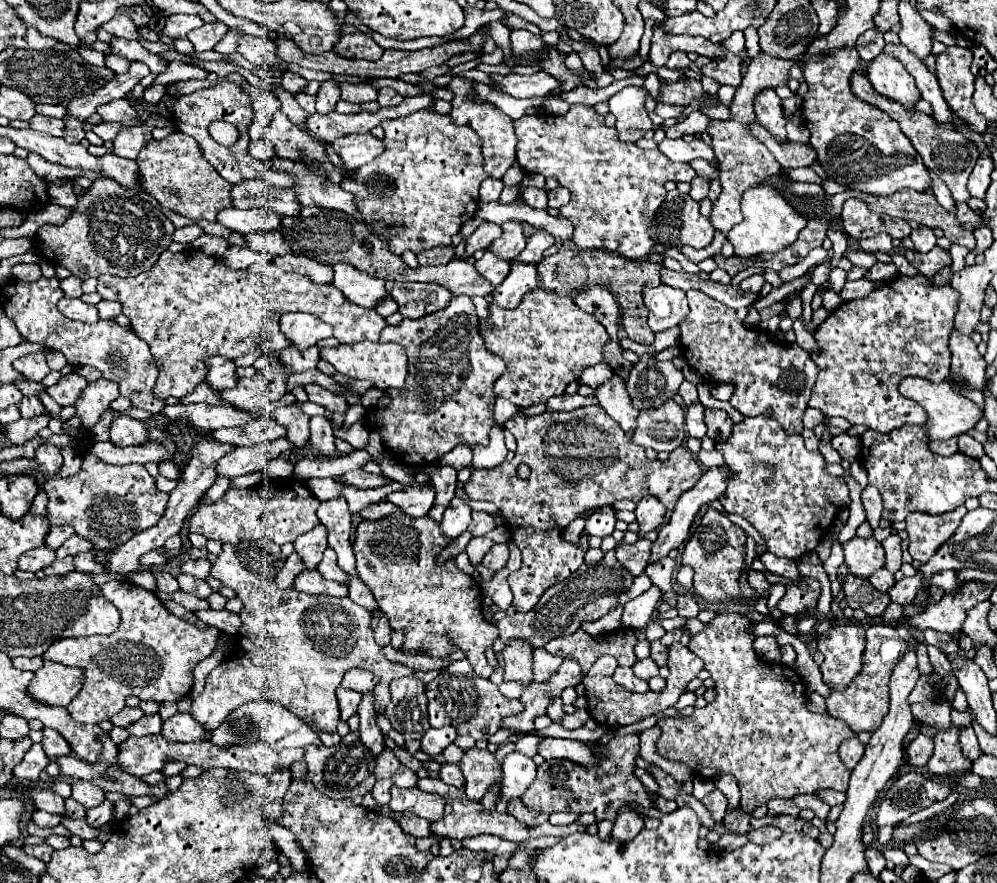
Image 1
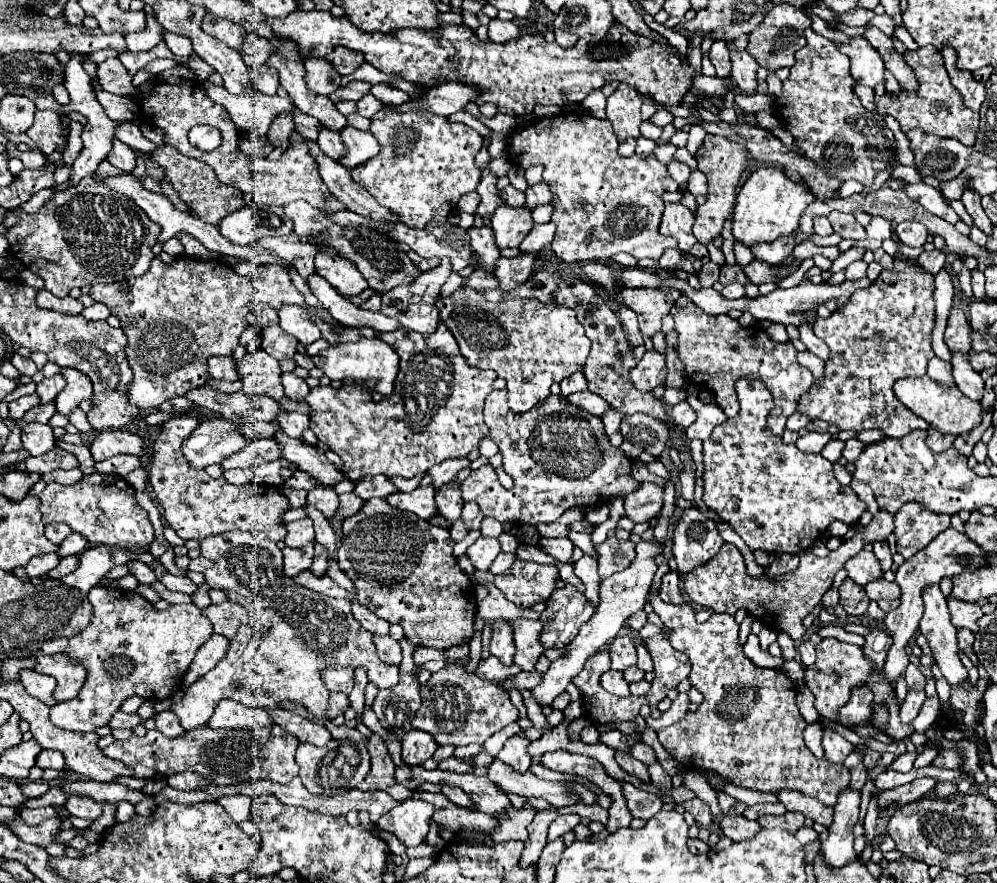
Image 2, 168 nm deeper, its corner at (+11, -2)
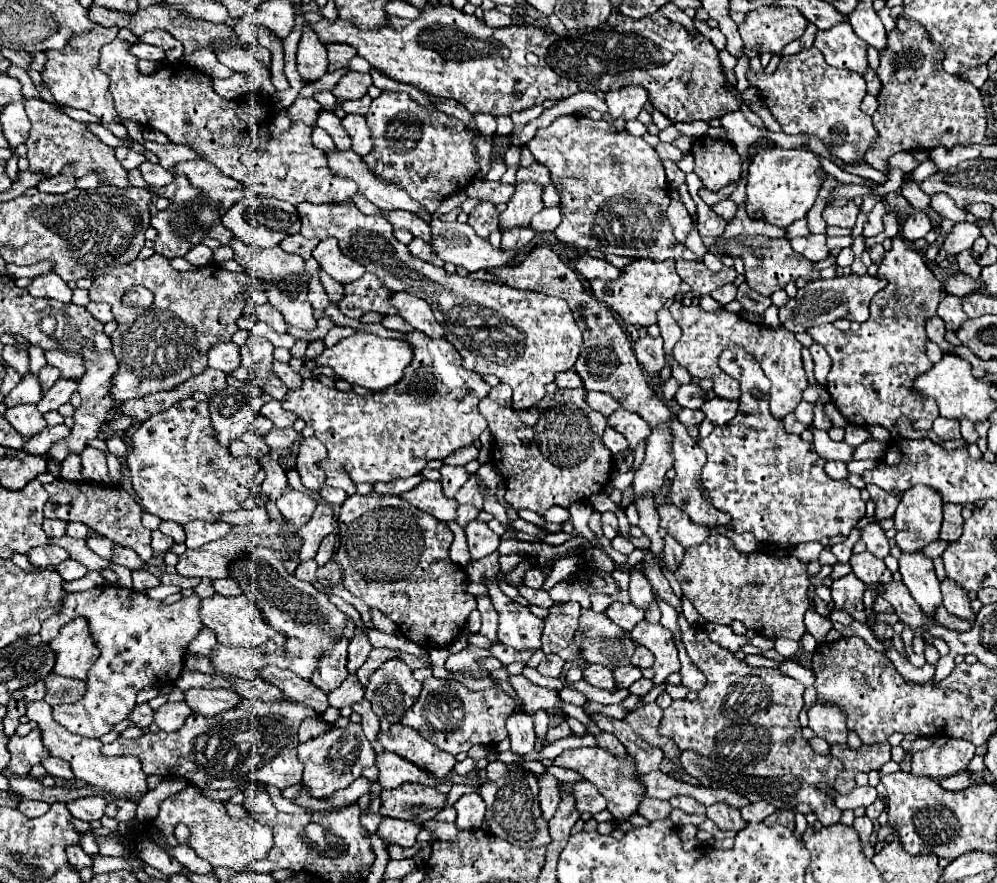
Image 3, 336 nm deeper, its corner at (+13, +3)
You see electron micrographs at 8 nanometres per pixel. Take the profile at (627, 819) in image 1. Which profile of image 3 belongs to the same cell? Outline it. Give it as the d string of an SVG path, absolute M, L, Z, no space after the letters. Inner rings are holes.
M582 747L582 749L566 749L566 751L562 751L554 759L554 765L578 771L584 779L588 779L590 783L594 783L596 789L608 801L608 811L618 821L628 819L630 815L634 815L636 809L638 809L638 803L644 797L644 785L636 781L638 773L634 769L632 757L628 757L628 759L616 759L608 751L604 751L602 747Z

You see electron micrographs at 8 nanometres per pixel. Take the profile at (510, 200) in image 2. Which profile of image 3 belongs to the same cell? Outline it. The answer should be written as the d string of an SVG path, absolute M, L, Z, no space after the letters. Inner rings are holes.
M474 179L466 187L466 195L474 197L478 201L490 201L490 203L508 203L508 199L514 193L514 185L504 185L504 183L492 183L492 181L480 181Z

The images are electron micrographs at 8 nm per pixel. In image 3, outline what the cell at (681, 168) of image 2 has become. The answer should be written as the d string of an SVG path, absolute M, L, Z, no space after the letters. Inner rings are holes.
M660 143L660 145L656 147L656 151L658 151L660 159L670 159L670 161L674 161L674 163L678 163L678 161L686 155L686 151L682 151L682 149L678 149L678 147L670 145L670 143Z

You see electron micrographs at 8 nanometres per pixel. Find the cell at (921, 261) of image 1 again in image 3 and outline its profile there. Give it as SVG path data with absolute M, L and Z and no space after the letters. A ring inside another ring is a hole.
M970 221L956 223L954 229L952 229L952 233L950 233L950 235L946 237L946 241L942 243L940 253L938 253L936 259L930 261L930 263L932 263L932 265L940 265L942 259L954 257L954 255L958 255L960 251L970 249L976 237L980 237L980 225L978 225L978 223L970 223Z

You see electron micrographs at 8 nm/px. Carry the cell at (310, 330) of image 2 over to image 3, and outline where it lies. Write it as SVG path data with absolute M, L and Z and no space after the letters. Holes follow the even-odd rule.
M232 237L228 243L234 251L234 261L242 265L242 269L246 273L250 273L252 277L262 277L262 279L274 279L272 287L266 291L268 301L282 313L284 321L292 327L298 329L306 329L306 331L314 331L316 329L316 319L314 319L314 311L312 305L306 299L306 291L308 291L308 273L304 269L304 259L300 255L292 255L282 251L280 247L270 247L270 249L262 249L262 247L248 247L246 243L242 243L240 239Z

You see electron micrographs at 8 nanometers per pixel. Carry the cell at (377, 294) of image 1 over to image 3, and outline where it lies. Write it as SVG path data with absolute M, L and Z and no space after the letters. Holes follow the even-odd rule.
M328 237L324 241L320 241L316 245L316 249L312 251L312 257L320 263L320 267L338 283L352 283L356 281L360 275L364 275L364 267L352 259L348 259L336 239Z

